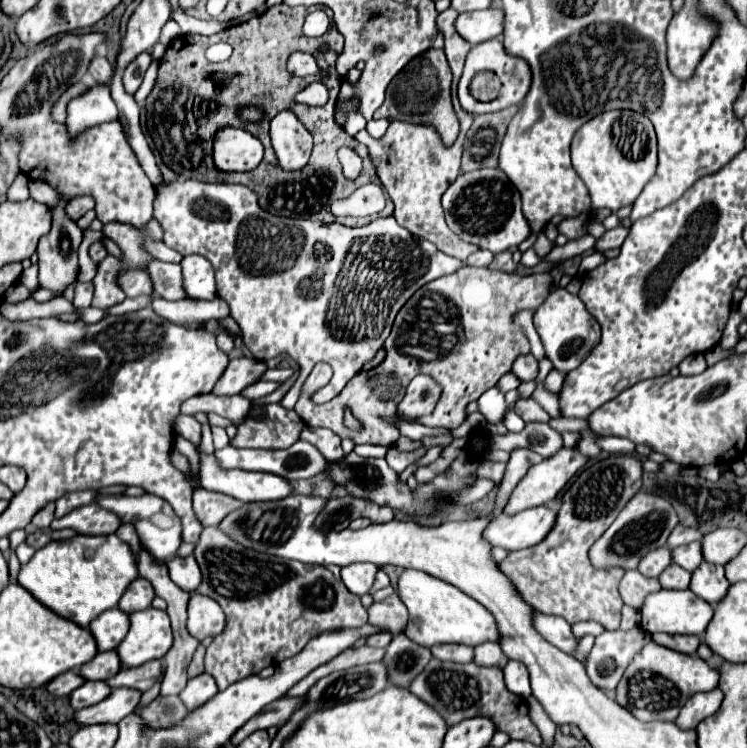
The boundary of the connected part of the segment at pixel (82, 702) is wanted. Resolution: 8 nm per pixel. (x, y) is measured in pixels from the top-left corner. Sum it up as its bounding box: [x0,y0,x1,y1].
[71,681,111,709]

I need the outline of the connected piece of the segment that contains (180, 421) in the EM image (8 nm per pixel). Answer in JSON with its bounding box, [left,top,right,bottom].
[175,415,201,445]

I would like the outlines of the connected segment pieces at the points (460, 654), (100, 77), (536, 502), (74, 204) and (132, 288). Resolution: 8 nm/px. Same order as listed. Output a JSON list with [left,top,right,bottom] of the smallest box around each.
[[431,645,473,663],[89,55,113,85],[505,449,585,515],[65,197,95,221],[121,273,153,297]]

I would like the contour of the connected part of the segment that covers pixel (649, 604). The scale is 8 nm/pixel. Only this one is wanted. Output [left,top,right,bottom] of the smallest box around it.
[641,591,713,635]

